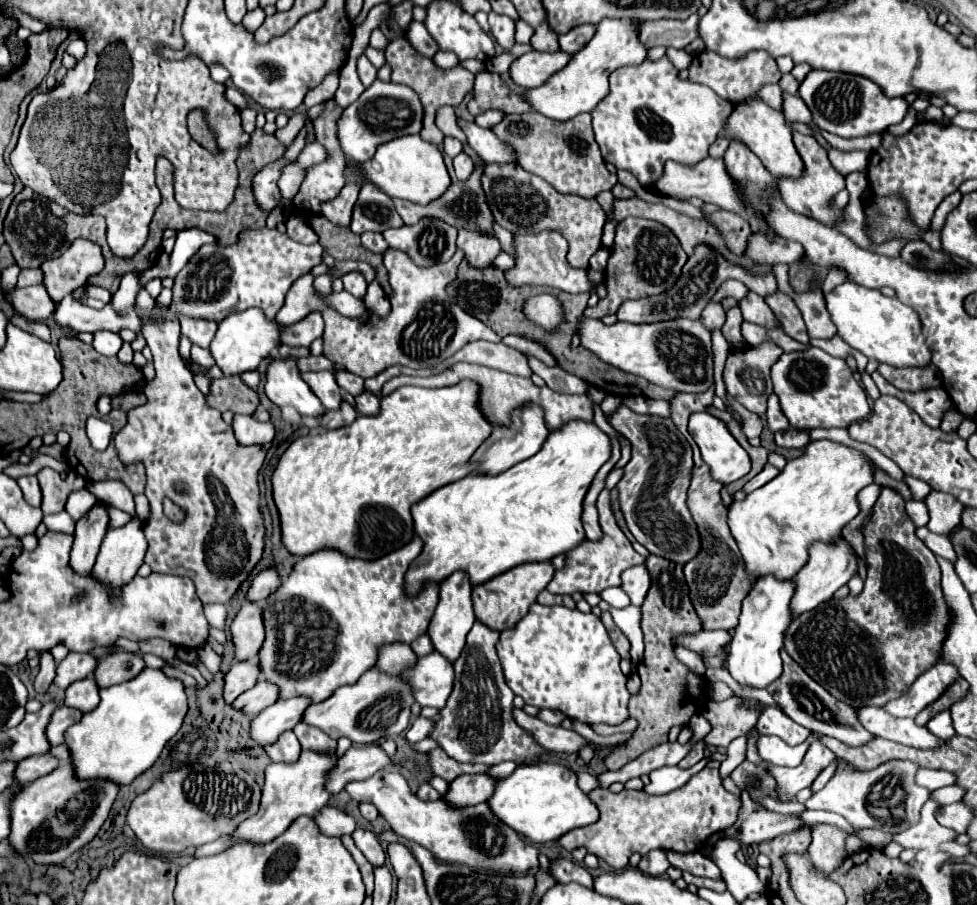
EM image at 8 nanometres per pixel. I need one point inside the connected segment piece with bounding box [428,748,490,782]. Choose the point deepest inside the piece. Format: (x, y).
(447, 768)

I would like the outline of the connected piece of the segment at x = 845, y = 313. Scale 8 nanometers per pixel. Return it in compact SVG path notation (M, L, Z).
M848 280L826 292L824 300L838 336L854 350L894 368L922 368L930 364L930 350L920 332L918 314L898 298L886 298L880 290L870 290Z

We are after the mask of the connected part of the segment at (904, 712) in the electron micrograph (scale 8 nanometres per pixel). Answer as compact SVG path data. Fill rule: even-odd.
M940 662L934 668L930 668L926 674L922 674L912 684L908 694L900 696L898 700L888 702L884 710L890 712L892 716L916 718L920 710L924 710L928 704L938 700L944 694L944 690L958 678L960 674L956 672L956 666L952 666L950 662Z

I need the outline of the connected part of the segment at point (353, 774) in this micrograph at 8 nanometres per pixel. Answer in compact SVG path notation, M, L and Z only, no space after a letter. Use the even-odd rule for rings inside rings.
M378 744L352 746L342 758L338 758L336 768L330 772L332 776L328 778L326 788L332 794L338 794L348 782L366 780L388 764L390 764L390 758Z

